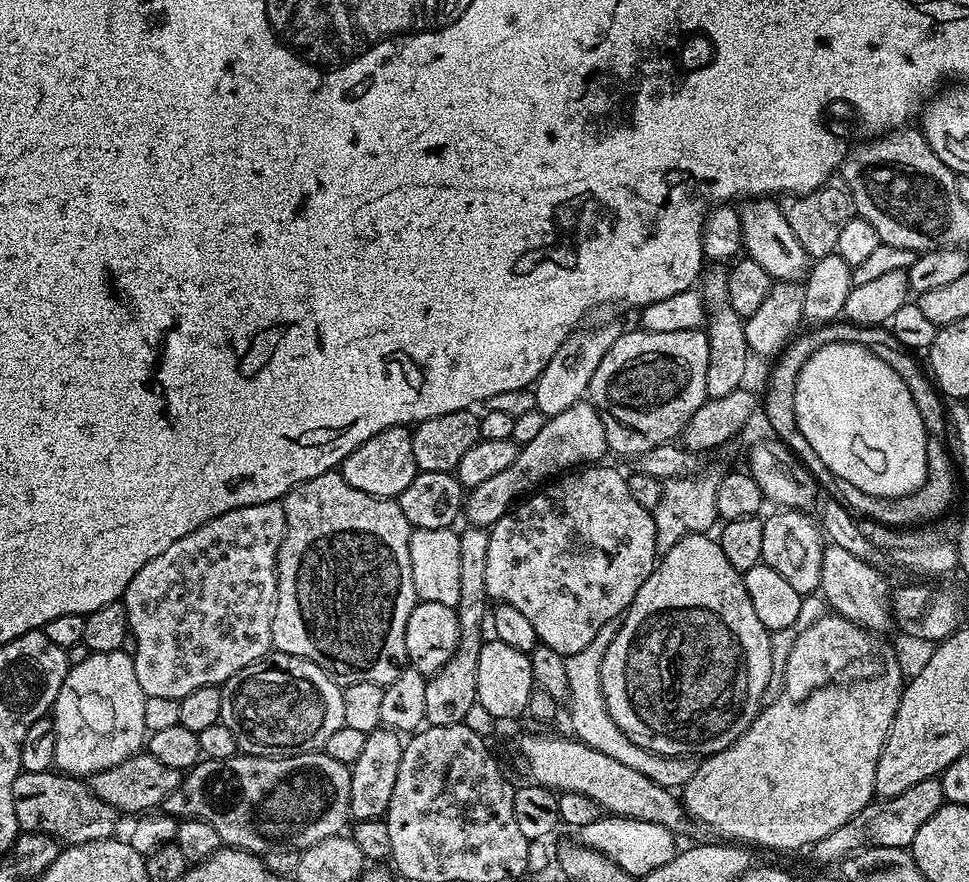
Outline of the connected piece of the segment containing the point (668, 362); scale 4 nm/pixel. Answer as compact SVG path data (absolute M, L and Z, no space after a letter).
M695 328L694 330L674 330L670 334L654 334L653 332L645 332L643 330L635 330L636 332L625 331L614 342L614 346L610 346L610 350L606 350L606 358L602 358L602 362L598 362L598 370L594 370L594 378L588 387L587 399L596 407L598 414L602 418L602 426L608 429L608 438L610 441L611 451L620 452L628 444L628 435L633 432L638 444L648 444L653 448L659 444L671 444L683 433L684 428L694 417L695 412L700 406L709 399L706 390L706 366L710 366L710 346L708 345L707 331Z

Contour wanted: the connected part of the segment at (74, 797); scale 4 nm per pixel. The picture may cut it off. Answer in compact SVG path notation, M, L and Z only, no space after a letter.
M59 770L21 771L20 776L14 778L12 797L14 814L18 814L18 822L23 831L53 836L61 845L98 842L109 839L115 833L112 831L118 819L116 809L102 802L102 798L98 798L98 794L94 794L83 779L65 776Z

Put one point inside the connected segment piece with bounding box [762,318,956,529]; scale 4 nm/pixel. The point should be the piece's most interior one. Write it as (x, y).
(923, 507)

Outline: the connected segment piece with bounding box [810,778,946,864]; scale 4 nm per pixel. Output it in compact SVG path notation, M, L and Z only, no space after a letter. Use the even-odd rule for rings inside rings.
M939 779L923 780L914 782L910 790L902 790L889 800L876 798L872 803L867 804L850 822L838 826L834 834L822 838L817 844L811 845L812 860L816 864L836 864L847 861L853 855L854 850L865 848L877 848L878 846L890 846L891 848L911 849L914 842L914 834L922 830L925 822L930 822L934 814L945 803L944 791Z

